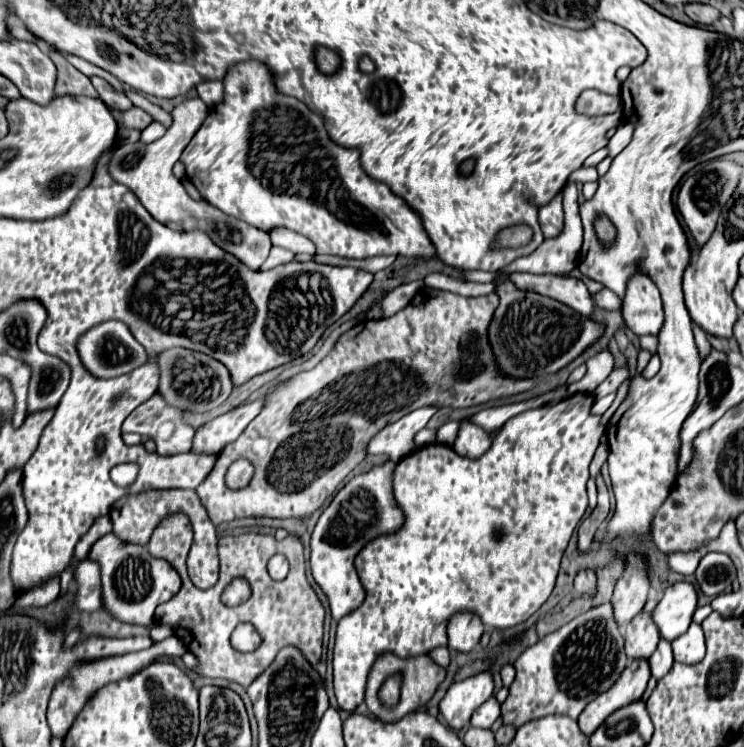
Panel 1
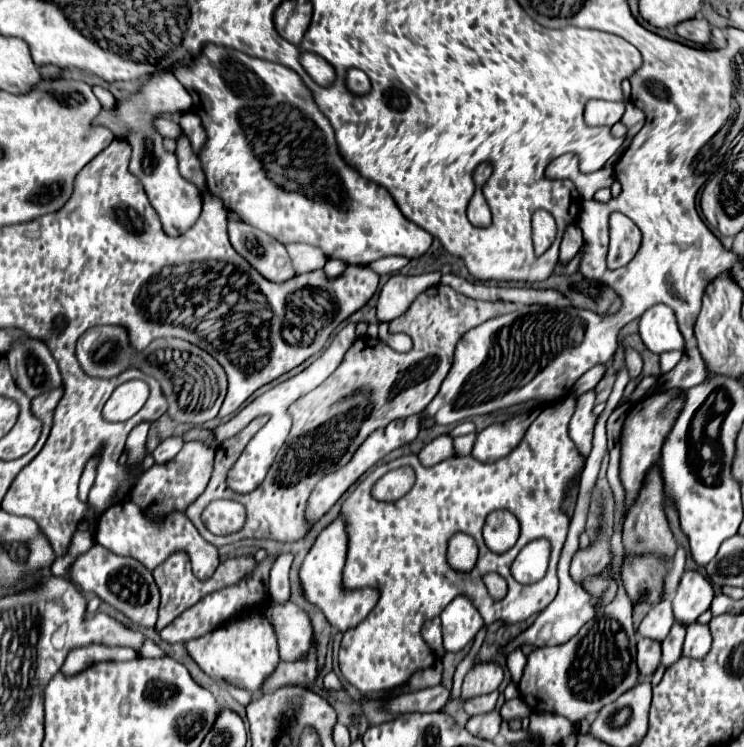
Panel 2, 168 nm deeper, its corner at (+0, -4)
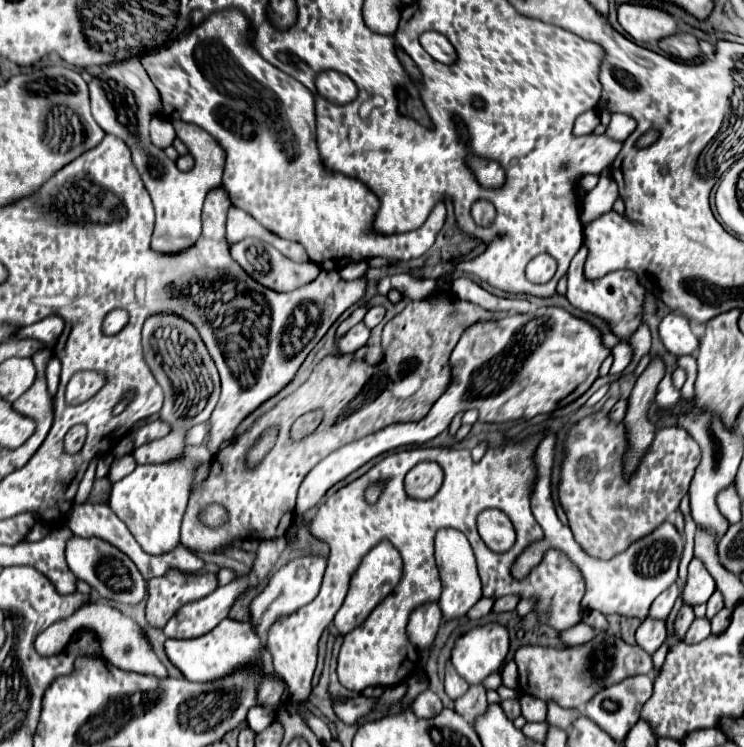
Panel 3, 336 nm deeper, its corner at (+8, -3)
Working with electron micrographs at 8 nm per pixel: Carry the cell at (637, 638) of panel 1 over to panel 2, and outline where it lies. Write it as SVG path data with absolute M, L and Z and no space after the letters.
M667 597L659 605L651 607L647 617L639 625L637 635L649 637L649 639L655 639L655 641L663 641L673 623L675 623L675 617L673 617L673 609L671 609L671 597Z

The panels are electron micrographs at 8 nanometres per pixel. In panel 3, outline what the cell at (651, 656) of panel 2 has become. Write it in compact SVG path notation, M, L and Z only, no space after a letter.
M647 618L639 628L637 628L637 634L635 634L635 640L637 640L637 646L643 648L647 654L653 654L667 638L667 628L665 628L665 622L661 620L651 620Z

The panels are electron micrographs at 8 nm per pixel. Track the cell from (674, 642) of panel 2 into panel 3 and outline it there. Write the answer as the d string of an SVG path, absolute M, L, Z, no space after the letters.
M683 606L679 610L675 622L673 622L673 636L671 636L671 640L683 640L685 638L685 632L689 630L689 626L693 622L693 618L695 618L693 616L693 608L691 606Z

